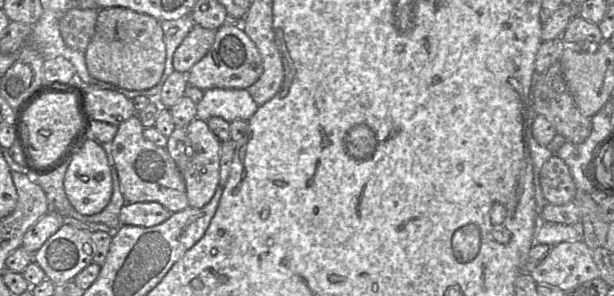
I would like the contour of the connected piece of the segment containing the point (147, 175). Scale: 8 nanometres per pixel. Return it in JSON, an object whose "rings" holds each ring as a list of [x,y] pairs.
{"rings":[[[137,114],[118,127],[109,154],[117,171],[121,193],[126,203],[158,202],[171,213],[189,207],[184,179],[166,148],[158,147],[143,136]]]}

